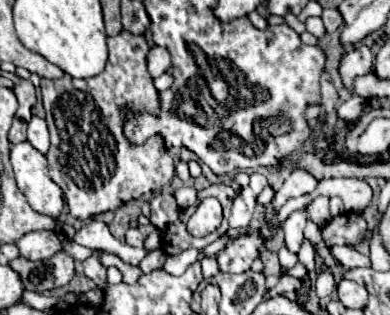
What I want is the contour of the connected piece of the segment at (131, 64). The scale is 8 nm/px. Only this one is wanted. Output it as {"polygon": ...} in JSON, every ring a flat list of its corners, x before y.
{"polygon":[[122,31,116,37,108,37,108,63,106,69,90,79,74,79,64,75,62,79,42,79,42,101,46,109,46,123,50,129,50,151,46,155,50,167,50,179,62,189,64,199,70,207,70,215,76,219,90,219,104,211,114,211,124,203,124,199,150,197,152,192,170,183,174,177,174,161,166,153,164,143,158,135,150,137,146,145,142,145,142,153,134,153,122,135,122,117,120,107,130,105,138,111,158,113,158,91,152,83,152,75,148,73,148,41,144,35,134,35,130,31]]}

